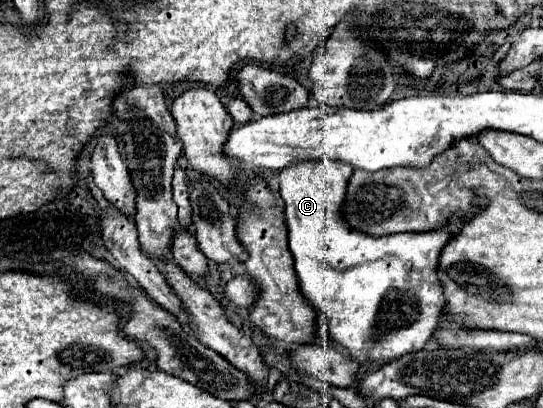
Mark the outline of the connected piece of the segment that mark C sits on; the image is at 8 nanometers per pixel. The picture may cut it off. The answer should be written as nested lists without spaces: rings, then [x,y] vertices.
[[[305,160],[305,164],[289,164],[289,168],[279,172],[279,194],[285,202],[289,250],[295,258],[299,292],[321,316],[317,318],[319,334],[325,340],[347,348],[349,358],[357,362],[389,364],[409,352],[421,350],[433,336],[439,324],[437,314],[445,306],[441,284],[435,274],[437,258],[441,246],[459,230],[459,224],[449,224],[435,232],[405,232],[387,238],[351,232],[351,228],[341,220],[341,202],[351,174],[353,168],[339,160]]]

